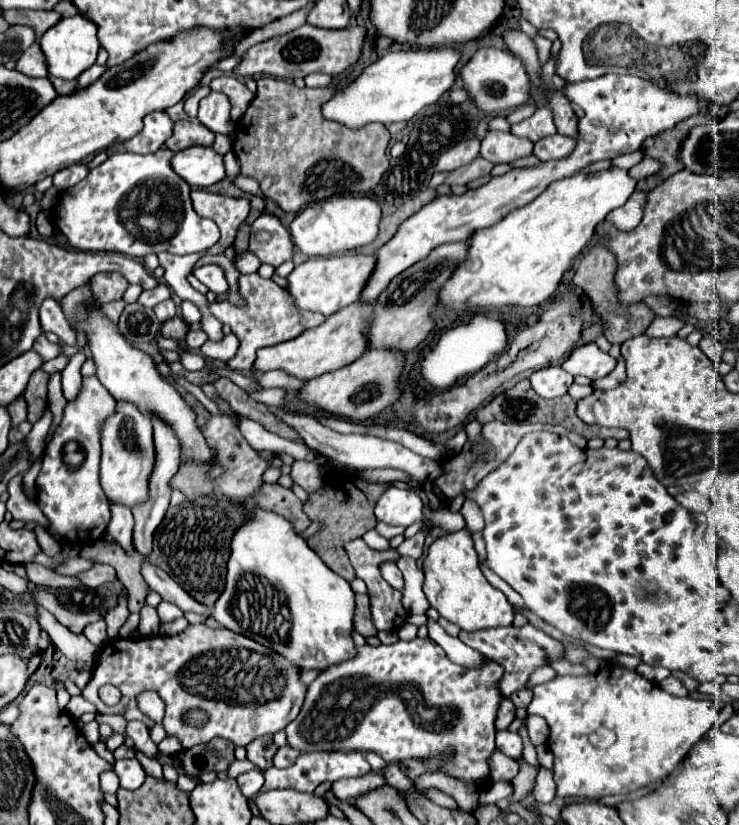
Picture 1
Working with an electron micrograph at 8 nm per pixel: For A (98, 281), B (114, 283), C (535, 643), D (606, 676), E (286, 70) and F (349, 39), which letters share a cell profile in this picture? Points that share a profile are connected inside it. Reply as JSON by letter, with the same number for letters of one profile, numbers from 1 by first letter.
{"A":1,"B":1,"C":2,"D":3,"E":4,"F":4}

